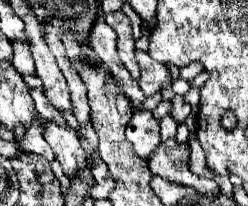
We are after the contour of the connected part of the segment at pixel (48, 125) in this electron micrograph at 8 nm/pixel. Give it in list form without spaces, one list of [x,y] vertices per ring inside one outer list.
[[[45,122],[43,136],[53,148],[55,158],[61,162],[61,168],[67,174],[67,178],[73,180],[75,174],[87,166],[87,154],[79,138],[73,132],[57,126],[55,122]]]

